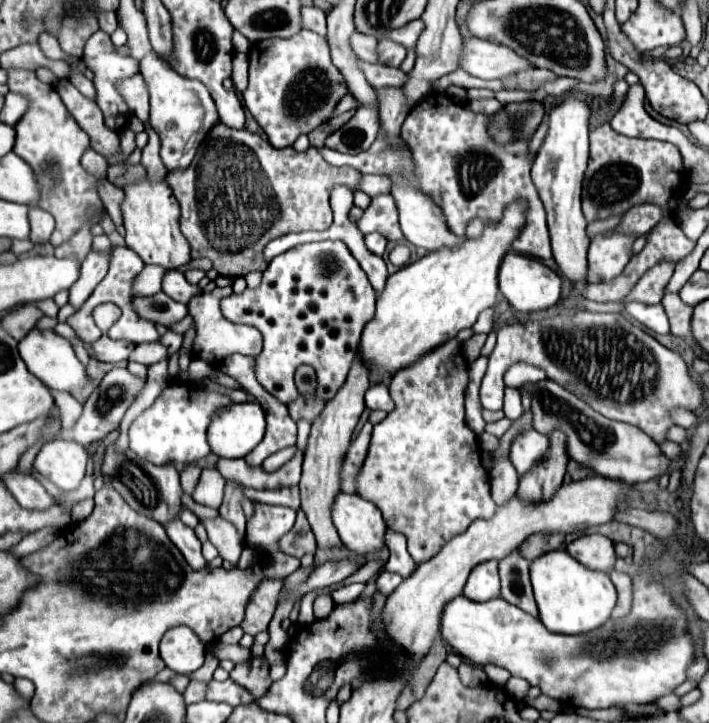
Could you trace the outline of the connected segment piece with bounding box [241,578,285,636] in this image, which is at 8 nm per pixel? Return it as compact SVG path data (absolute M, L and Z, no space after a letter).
M263 580L259 584L259 588L251 594L247 606L245 606L245 618L241 622L243 632L255 636L263 630L267 630L273 612L275 612L275 604L277 604L277 594L283 588L285 580Z

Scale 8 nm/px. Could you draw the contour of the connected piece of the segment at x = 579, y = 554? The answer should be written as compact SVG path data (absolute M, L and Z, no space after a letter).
M587 534L573 540L567 546L567 552L589 570L611 572L617 562L615 544L607 536L601 536L601 534Z

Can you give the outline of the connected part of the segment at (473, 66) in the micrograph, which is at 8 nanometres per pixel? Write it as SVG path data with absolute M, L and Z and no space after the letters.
M465 38L459 68L469 72L471 76L493 80L503 78L505 74L511 72L531 68L531 64L525 58L517 56L507 46L499 46L495 42L479 38Z

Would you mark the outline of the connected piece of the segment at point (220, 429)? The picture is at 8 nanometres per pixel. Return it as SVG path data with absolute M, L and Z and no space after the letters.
M257 402L219 408L209 424L207 440L219 458L245 458L265 434L265 412Z

